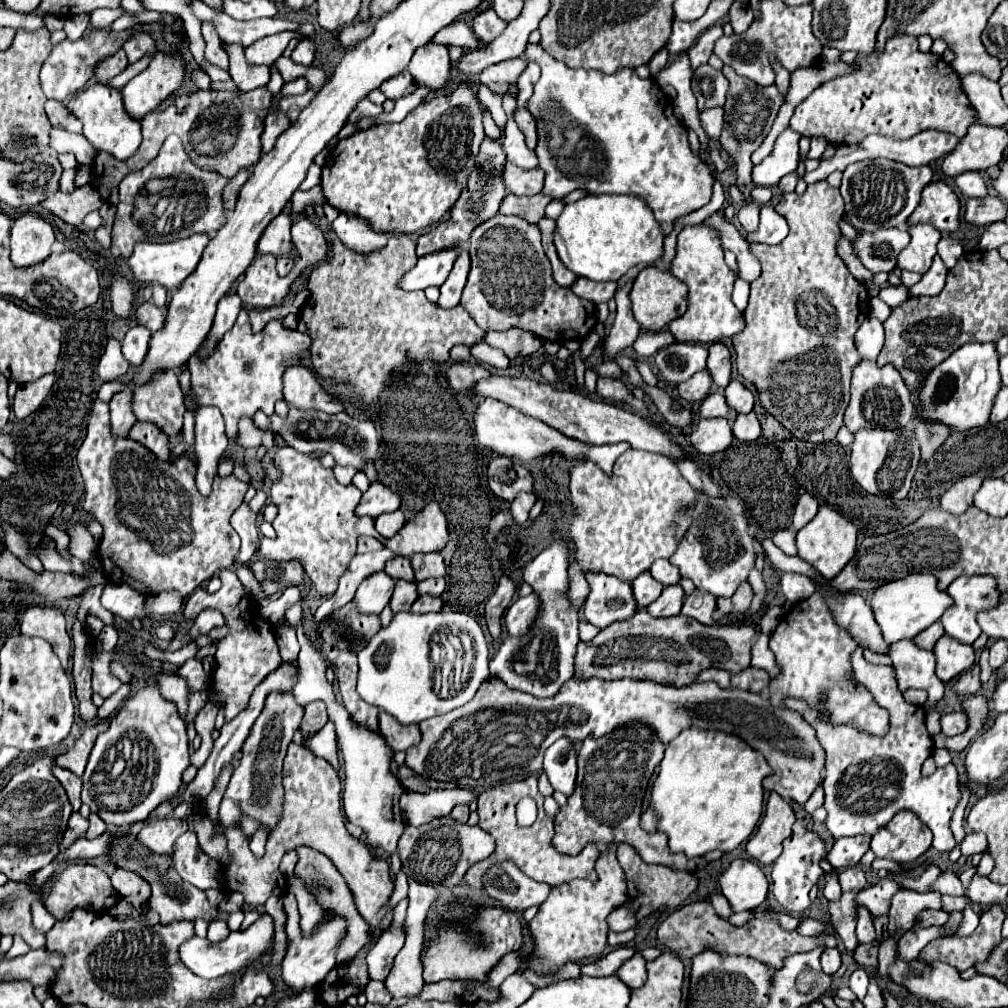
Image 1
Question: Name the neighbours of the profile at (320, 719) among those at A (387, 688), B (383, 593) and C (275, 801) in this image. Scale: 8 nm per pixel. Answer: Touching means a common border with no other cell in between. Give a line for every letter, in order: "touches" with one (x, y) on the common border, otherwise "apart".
A: apart
B: apart
C: touches (301, 719)

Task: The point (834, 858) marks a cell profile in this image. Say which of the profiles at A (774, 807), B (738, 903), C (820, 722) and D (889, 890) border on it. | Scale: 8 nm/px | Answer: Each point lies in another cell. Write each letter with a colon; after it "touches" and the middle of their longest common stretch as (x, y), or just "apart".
A: apart
B: apart
C: touches (853, 835)
D: apart

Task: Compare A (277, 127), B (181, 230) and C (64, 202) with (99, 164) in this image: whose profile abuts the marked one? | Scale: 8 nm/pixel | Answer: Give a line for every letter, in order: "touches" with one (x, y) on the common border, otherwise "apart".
A: touches (262, 133)
B: touches (157, 154)
C: touches (98, 192)

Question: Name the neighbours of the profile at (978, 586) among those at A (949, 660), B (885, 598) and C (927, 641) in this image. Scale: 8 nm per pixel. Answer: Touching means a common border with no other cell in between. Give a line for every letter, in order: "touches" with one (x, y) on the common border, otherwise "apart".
A: touches (957, 639)
B: touches (949, 606)
C: touches (942, 626)

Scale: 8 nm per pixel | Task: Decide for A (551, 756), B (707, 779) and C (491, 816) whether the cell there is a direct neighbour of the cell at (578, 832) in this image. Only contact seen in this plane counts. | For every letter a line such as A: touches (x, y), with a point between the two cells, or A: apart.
A: touches (576, 772)
B: touches (674, 851)
C: touches (562, 853)

